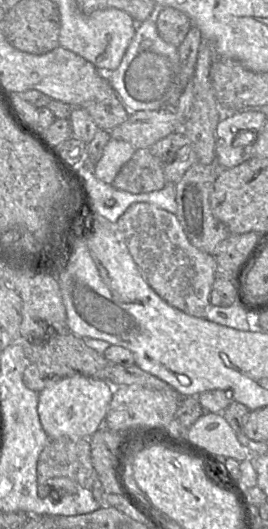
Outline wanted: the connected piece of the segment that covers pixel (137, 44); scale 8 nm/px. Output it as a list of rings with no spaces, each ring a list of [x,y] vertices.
[[[146,19],[137,23],[135,35],[119,67],[106,75],[111,86],[130,112],[176,109],[183,93],[178,49],[161,38],[155,19]]]

